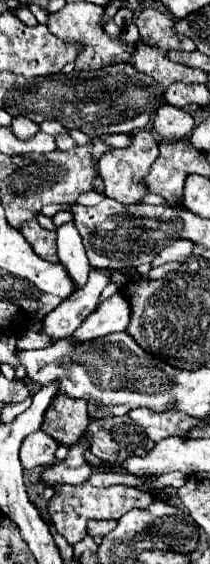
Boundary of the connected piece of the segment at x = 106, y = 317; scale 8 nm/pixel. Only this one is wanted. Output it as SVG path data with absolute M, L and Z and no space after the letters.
M117 292L105 302L101 302L99 308L95 308L95 312L91 312L91 316L83 320L83 324L73 334L73 340L83 342L125 330L129 320L131 320L131 304L127 296L123 296L123 292Z

